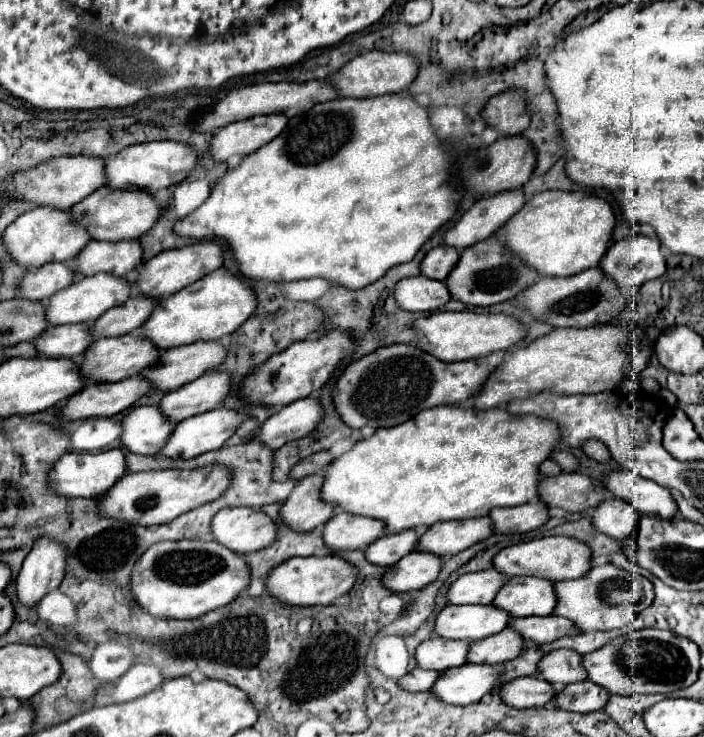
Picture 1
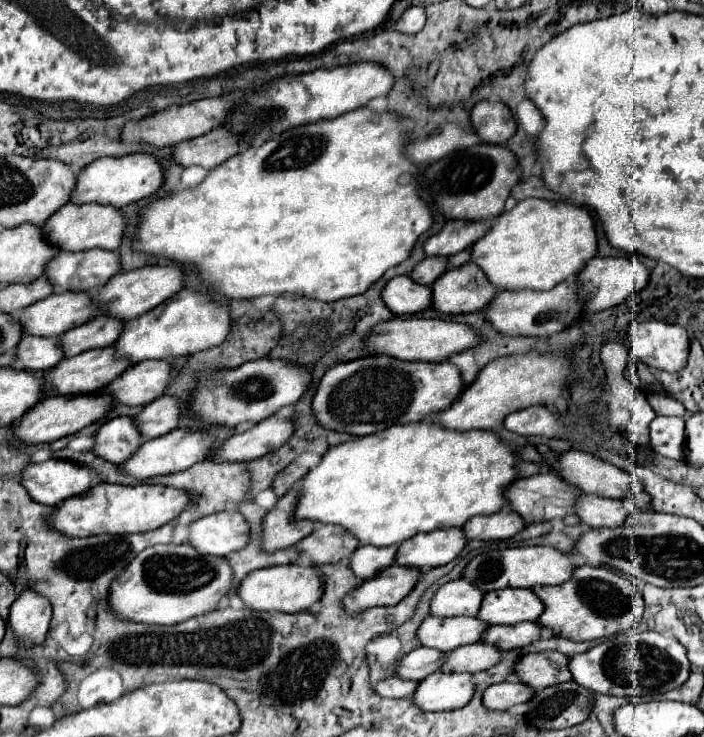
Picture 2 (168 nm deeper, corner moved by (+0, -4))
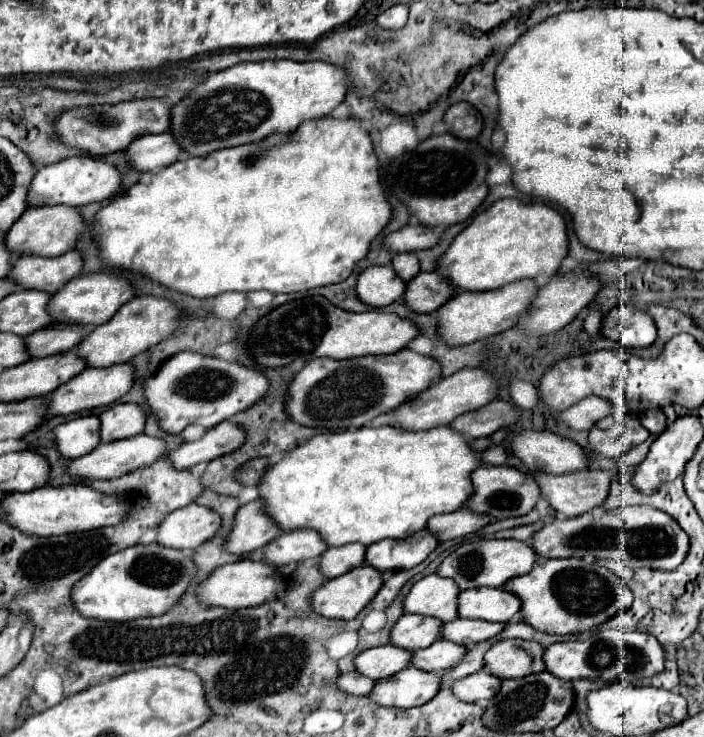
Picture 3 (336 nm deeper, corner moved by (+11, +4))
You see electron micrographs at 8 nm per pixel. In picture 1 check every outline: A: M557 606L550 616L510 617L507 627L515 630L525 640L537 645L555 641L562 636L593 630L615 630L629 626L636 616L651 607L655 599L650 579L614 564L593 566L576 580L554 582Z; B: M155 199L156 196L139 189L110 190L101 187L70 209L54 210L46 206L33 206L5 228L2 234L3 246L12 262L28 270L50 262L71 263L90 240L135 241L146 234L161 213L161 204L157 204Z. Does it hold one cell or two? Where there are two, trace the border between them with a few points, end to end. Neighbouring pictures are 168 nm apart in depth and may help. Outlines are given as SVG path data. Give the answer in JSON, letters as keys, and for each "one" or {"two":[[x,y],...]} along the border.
{"A":{"two":[[552,615],[556,614],[566,617],[578,631]]},"B":{"two":[[70,209],[71,220],[81,226],[92,239]]}}

